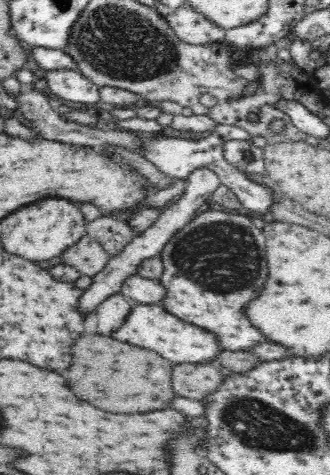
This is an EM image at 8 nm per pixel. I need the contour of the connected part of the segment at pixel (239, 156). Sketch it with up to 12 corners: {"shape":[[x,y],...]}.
{"shape":[[249,138],[230,140],[223,157],[242,171],[266,170],[264,150]]}

